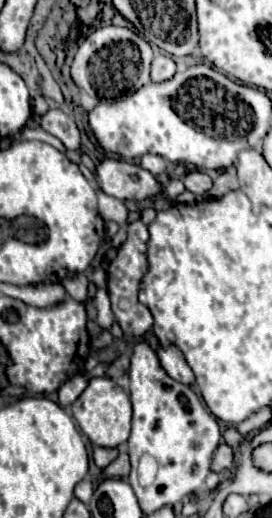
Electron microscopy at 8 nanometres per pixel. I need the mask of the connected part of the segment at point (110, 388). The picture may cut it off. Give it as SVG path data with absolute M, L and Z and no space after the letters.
M90 378L86 390L78 396L78 400L72 404L72 414L80 426L80 430L86 434L86 438L96 446L116 448L126 444L130 436L130 418L132 418L132 406L130 398L124 392L122 386L118 386L112 378Z

